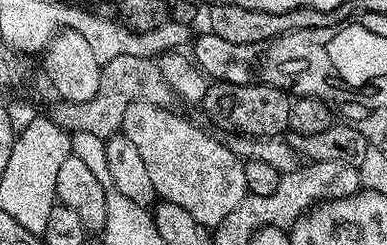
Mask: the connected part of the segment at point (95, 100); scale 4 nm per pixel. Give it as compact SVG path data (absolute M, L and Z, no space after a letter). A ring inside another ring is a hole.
M116 56L102 65L99 92L86 102L54 101L51 117L55 124L68 132L87 132L102 139L112 138L123 124L123 112L133 102L150 102L156 106L172 107L175 95L163 78L158 63L143 56Z

